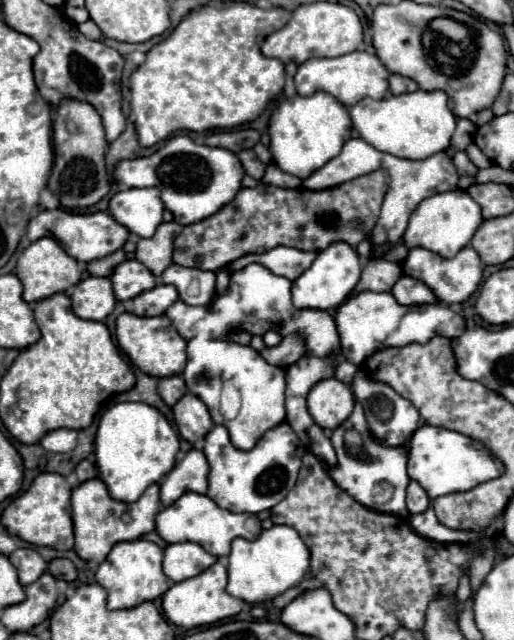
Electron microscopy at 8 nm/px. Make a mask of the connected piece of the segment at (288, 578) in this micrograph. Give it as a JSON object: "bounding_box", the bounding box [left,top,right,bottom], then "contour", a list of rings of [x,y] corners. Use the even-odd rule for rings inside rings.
{"bounding_box":[228,526,310,604],"contour":[[[272,526],[264,530],[256,540],[236,538],[228,556],[228,594],[248,604],[260,604],[274,600],[292,586],[298,586],[310,570],[310,552],[300,534],[290,526]]]}

